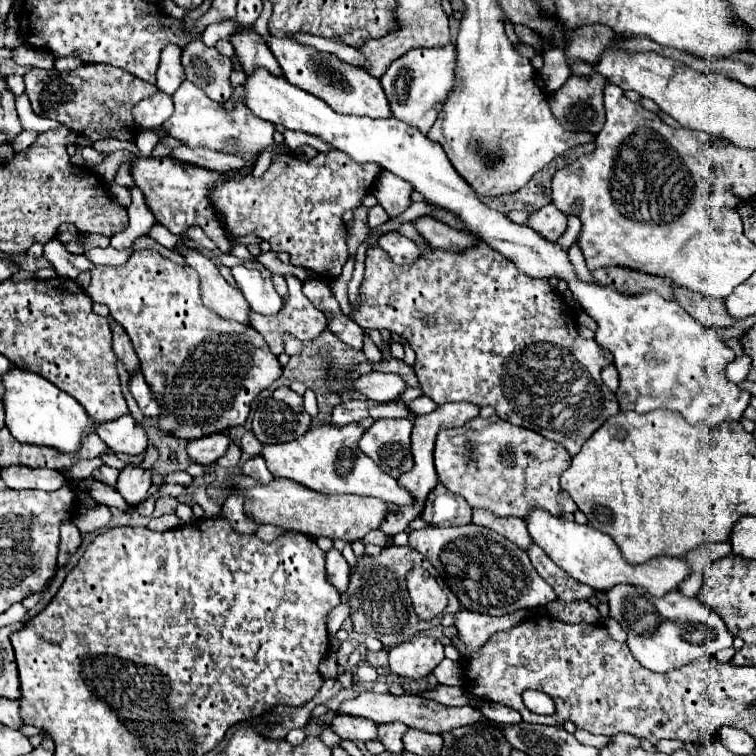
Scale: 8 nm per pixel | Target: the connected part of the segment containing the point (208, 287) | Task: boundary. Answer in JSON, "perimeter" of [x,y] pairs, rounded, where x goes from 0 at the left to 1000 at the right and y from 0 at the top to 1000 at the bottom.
{"perimeter":[[[242,325],[242,339],[253,354],[261,357],[266,368],[266,392],[269,402],[282,410],[287,418],[298,423],[311,423],[316,429],[329,431],[329,402],[319,384],[308,381],[287,357],[282,344],[269,339],[261,331],[250,331]]]}

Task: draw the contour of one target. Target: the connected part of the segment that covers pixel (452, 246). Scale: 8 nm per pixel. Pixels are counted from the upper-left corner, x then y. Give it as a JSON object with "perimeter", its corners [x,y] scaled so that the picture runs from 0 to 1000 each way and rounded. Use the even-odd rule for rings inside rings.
{"perimeter":[[[557,286],[554,291],[549,291],[549,302],[573,328],[612,333],[620,325],[631,325],[631,320],[634,320],[626,310],[597,302],[570,286]]]}

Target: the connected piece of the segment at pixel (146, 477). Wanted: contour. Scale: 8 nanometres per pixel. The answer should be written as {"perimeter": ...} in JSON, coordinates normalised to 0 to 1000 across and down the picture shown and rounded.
{"perimeter":[[[168,616],[160,622],[160,630],[155,635],[155,651],[165,659],[165,664],[179,672],[189,664],[194,664],[197,646],[200,646],[200,624],[179,616]]]}

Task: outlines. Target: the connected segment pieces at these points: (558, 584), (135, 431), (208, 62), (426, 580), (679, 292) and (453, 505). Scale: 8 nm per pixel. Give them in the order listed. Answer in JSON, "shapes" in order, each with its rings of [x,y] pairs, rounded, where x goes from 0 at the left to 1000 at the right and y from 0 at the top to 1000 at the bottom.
{"shapes":[[[[705,720],[705,725],[700,725],[700,738],[702,746],[708,749],[708,754],[713,757],[713,762],[734,780],[737,794],[742,796],[766,796],[766,794],[779,794],[787,788],[787,780],[776,772],[763,770],[761,765],[755,765],[747,754],[742,754],[710,720]]],[[[165,548],[147,558],[131,561],[128,574],[149,598],[165,598],[165,601],[176,603],[176,601],[192,598],[192,593],[194,593],[194,574],[176,556],[173,548]]],[[[255,53],[242,63],[239,74],[245,101],[269,116],[276,130],[287,135],[298,135],[306,127],[303,98],[308,93],[306,79],[292,74],[284,63],[271,61],[266,53]]],[[[546,751],[538,762],[541,788],[546,794],[546,807],[560,820],[569,820],[586,810],[593,798],[587,780],[578,767],[560,751]]],[[[890,378],[893,397],[930,431],[935,434],[954,434],[954,431],[967,431],[970,423],[959,413],[956,397],[954,394],[940,394],[940,392],[927,392],[922,386],[906,384],[901,378]]],[[[578,640],[562,661],[557,685],[570,696],[615,696],[623,690],[623,669],[612,656],[604,656]]]]}

